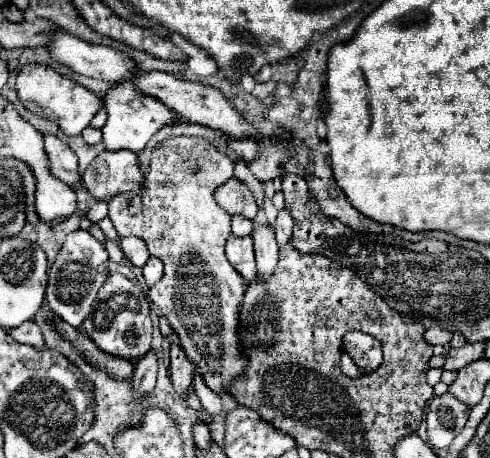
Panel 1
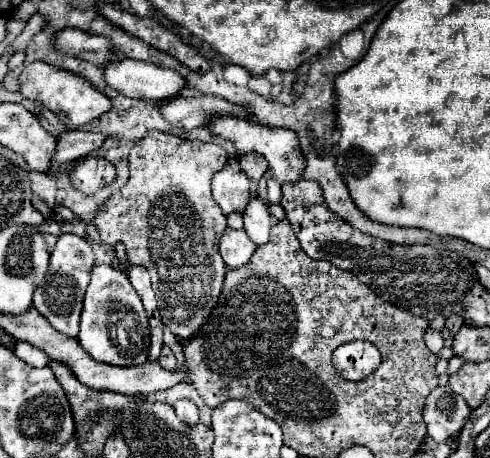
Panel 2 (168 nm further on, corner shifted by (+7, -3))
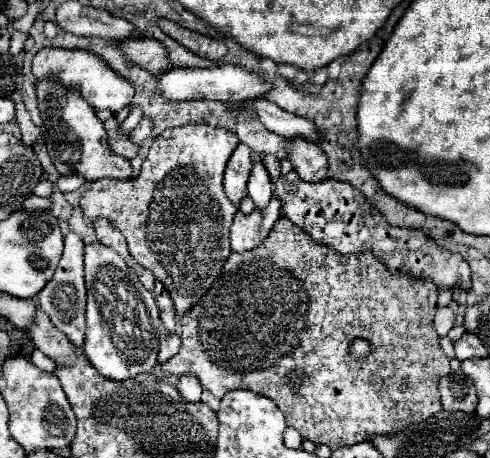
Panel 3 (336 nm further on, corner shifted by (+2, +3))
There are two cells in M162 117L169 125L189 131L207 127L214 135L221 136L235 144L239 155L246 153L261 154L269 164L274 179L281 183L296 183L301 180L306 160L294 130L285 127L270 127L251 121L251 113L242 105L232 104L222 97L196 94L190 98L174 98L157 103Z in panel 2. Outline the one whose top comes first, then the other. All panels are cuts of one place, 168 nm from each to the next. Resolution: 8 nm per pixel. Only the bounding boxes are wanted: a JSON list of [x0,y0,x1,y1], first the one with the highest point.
[[157,94,251,131],[207,117,306,183]]

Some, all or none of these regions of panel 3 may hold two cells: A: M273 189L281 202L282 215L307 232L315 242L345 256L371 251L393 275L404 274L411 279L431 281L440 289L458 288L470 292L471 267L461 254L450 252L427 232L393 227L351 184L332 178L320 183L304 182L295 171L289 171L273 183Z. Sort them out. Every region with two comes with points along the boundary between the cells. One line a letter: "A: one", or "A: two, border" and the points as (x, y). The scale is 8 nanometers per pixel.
A: one

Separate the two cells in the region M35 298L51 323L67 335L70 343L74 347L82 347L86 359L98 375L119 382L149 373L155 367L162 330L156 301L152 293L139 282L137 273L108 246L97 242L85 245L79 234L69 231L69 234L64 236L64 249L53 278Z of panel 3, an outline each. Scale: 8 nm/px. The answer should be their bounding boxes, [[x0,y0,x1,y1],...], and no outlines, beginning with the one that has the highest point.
[[36,232,86,347],[82,242,161,379]]

